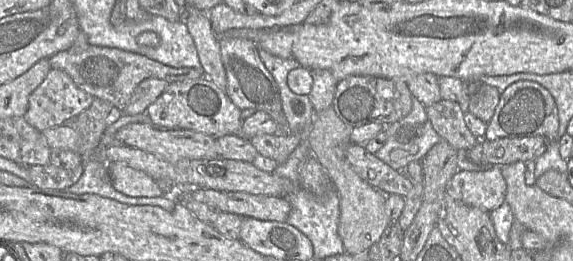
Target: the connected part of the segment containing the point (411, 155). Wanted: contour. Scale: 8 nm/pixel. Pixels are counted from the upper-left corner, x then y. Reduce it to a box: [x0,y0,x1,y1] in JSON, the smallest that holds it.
[375,97,441,174]

